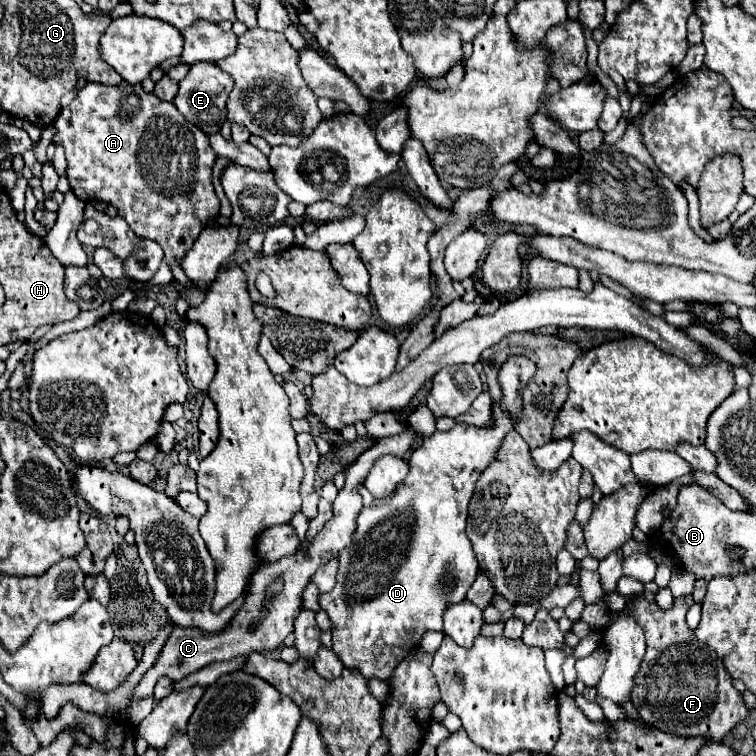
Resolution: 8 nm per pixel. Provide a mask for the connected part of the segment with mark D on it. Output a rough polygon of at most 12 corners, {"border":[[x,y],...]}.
{"border":[[526,356],[492,426],[436,430],[360,512],[320,594],[344,666],[388,680],[478,560],[480,472],[522,414]]}

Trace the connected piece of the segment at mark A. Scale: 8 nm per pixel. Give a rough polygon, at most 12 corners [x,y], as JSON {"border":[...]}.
{"border":[[88,82],[56,136],[84,202],[168,266],[218,214],[208,136],[140,84]]}

